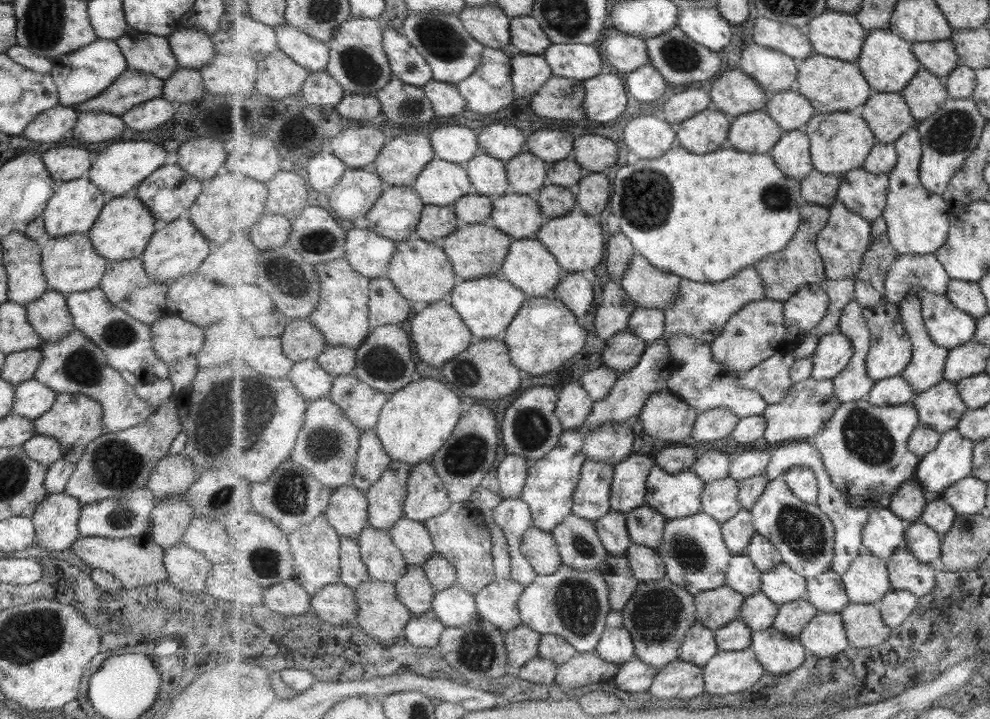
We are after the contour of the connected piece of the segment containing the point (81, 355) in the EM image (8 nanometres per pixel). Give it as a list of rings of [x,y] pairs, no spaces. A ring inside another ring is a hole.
[[[71,331],[63,340],[43,341],[39,351],[42,357],[33,379],[56,394],[78,393],[95,400],[101,406],[105,432],[117,432],[139,425],[156,410],[135,395],[133,386],[127,384],[119,372],[106,363],[103,351],[79,331]]]

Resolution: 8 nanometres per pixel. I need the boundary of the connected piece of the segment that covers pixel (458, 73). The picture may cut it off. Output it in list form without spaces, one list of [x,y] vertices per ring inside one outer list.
[[[429,11],[409,14],[405,22],[399,24],[400,30],[407,39],[418,49],[431,65],[434,79],[441,82],[459,84],[469,79],[475,69],[482,63],[482,53],[485,45],[479,43],[463,24],[457,14],[443,14]]]

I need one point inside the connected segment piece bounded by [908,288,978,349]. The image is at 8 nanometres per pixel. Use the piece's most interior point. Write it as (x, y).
(950, 327)

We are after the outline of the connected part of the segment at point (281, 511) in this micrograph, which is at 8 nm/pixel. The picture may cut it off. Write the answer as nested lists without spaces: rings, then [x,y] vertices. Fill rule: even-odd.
[[[290,459],[282,462],[267,482],[251,483],[250,497],[255,513],[270,519],[290,535],[323,516],[330,507],[334,491],[317,480],[304,466]]]

